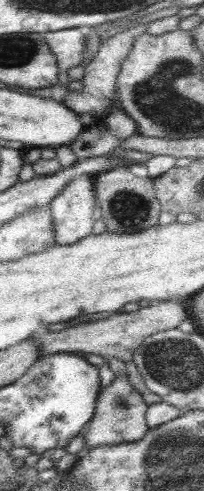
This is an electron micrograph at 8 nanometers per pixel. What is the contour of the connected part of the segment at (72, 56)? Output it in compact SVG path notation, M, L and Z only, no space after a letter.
M72 28L72 29L61 29L60 31L51 31L41 35L42 41L48 47L50 54L54 57L57 63L57 70L59 75L57 75L56 84L67 84L65 71L71 67L74 67L81 63L83 57L82 52L84 52L86 29Z

